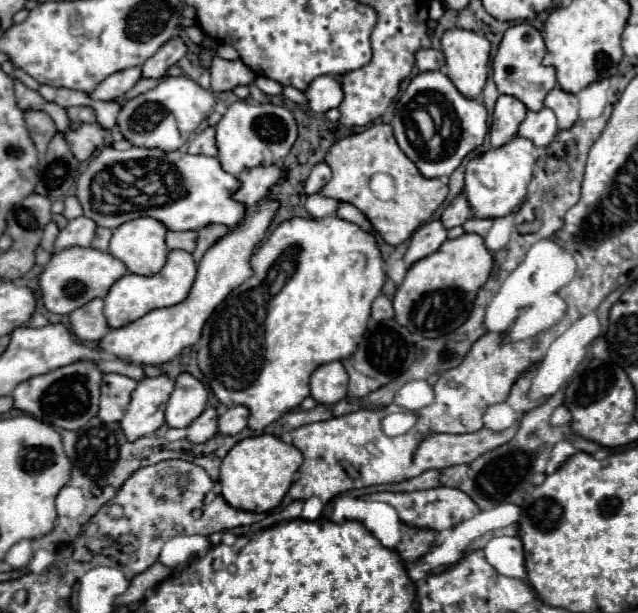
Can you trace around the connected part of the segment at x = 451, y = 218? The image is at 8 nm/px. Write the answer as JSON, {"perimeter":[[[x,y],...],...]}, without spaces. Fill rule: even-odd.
{"perimeter":[[[459,193],[443,211],[441,221],[447,229],[451,229],[455,225],[463,225],[469,219],[469,215],[471,215],[471,207],[467,205],[467,197],[465,197],[465,193]]]}

